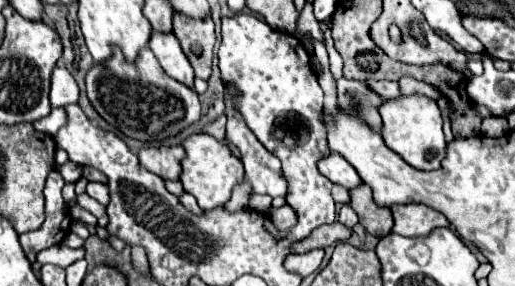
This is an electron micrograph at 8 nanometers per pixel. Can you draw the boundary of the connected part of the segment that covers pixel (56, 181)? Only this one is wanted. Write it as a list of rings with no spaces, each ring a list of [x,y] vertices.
[[[50,171],[48,179],[46,179],[46,187],[44,187],[44,197],[46,197],[46,221],[42,223],[40,229],[36,231],[28,231],[20,235],[20,243],[22,249],[28,257],[30,263],[36,261],[36,255],[42,249],[48,249],[52,245],[58,245],[64,241],[64,237],[70,231],[72,219],[68,213],[68,207],[62,199],[62,187],[64,187],[64,179],[58,171]]]

